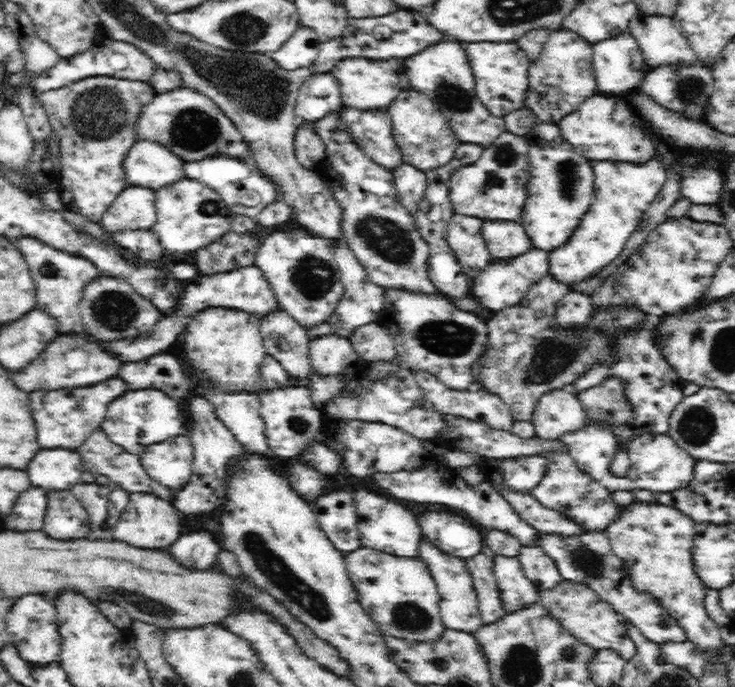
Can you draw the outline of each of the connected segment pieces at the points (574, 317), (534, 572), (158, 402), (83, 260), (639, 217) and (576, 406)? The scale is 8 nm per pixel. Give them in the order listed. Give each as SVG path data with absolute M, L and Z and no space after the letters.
M569 290L557 309L557 321L561 325L583 325L595 312L595 301L592 295Z
M523 545L519 550L518 559L524 574L531 580L539 591L551 591L558 586L563 578L554 560L538 546Z
M154 389L134 390L125 392L110 403L108 413L100 429L108 438L124 447L126 452L140 455L151 444L162 442L178 435L185 434L183 418L177 399L168 393Z
M22 236L22 238L11 241L24 255L36 282L38 310L42 310L49 316L56 318L56 322L60 326L60 333L83 333L85 328L82 324L80 304L84 288L101 276L100 270L87 257L56 250L34 237Z
M655 154L643 163L593 161L595 172L594 202L584 215L580 228L560 248L550 252L550 276L567 286L574 286L597 276L622 254L632 233L643 223L645 212L659 195L667 179L664 156Z
M554 389L540 396L530 422L535 434L548 440L558 440L594 423L576 393L569 389Z

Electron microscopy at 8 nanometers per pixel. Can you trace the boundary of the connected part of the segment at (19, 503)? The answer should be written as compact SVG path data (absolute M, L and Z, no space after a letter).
M30 488L28 492L22 492L16 500L16 506L12 514L6 516L4 528L6 530L42 530L44 524L44 512L47 508L47 490L42 488Z

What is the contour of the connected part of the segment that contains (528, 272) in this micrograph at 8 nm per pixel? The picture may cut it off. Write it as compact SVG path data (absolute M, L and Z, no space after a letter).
M530 250L524 256L504 258L504 260L492 260L486 270L482 270L471 284L472 296L490 311L498 312L504 308L520 304L528 290L536 282L548 276L548 252L542 250Z

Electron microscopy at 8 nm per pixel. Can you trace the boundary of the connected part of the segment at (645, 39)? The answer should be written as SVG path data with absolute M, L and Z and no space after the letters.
M637 12L628 22L627 32L636 37L644 59L652 68L664 64L692 66L699 60L673 17Z

